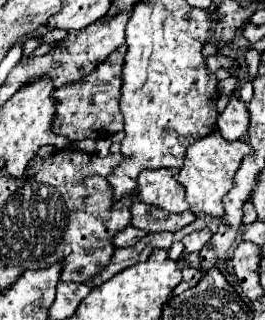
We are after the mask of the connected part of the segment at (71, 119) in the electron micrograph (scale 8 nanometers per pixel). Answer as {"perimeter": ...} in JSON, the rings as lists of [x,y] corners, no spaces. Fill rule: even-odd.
{"perimeter":[[[127,45],[115,49],[83,81],[67,83],[55,91],[57,113],[55,113],[55,121],[53,121],[53,133],[65,135],[71,141],[81,141],[87,137],[91,137],[91,139],[109,138],[123,129],[123,115],[119,113],[119,91],[123,85],[121,69],[123,69],[125,53],[127,53]]]}

